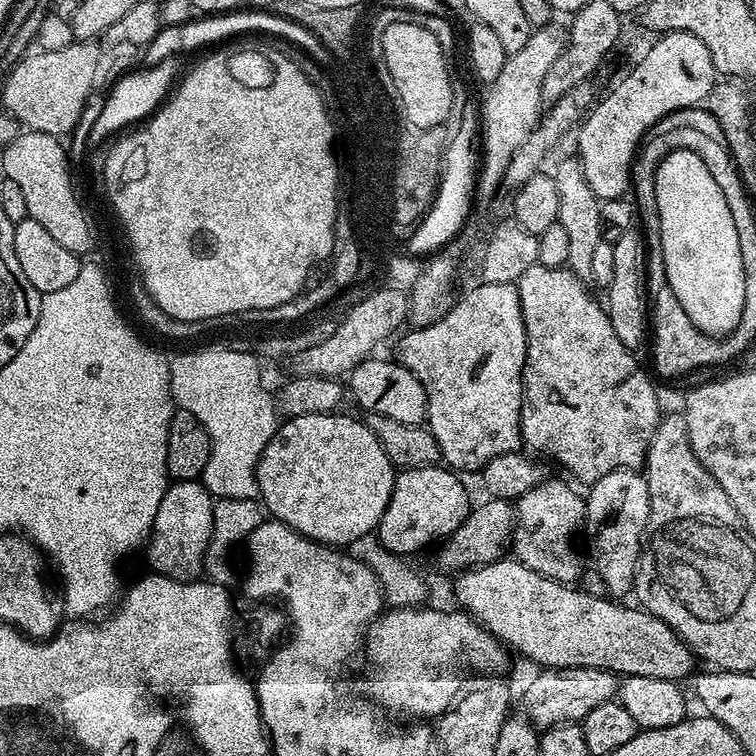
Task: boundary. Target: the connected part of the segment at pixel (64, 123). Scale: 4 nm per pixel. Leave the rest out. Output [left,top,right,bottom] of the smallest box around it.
[5,41,102,137]

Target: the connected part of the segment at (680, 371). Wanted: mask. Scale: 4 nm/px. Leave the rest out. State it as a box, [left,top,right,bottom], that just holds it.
[650,284,735,378]

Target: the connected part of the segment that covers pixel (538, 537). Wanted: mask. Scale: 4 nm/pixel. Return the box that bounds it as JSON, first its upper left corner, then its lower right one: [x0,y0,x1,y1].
[511,478,585,585]

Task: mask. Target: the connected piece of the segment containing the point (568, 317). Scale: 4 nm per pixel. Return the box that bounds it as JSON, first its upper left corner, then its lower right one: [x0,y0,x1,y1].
[515,264,662,486]

